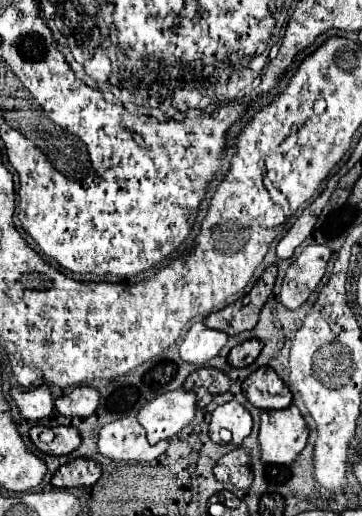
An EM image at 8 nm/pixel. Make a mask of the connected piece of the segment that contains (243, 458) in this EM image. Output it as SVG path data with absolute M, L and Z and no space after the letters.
M237 447L217 461L213 473L223 483L231 483L237 489L249 489L253 481L251 457L243 447Z

